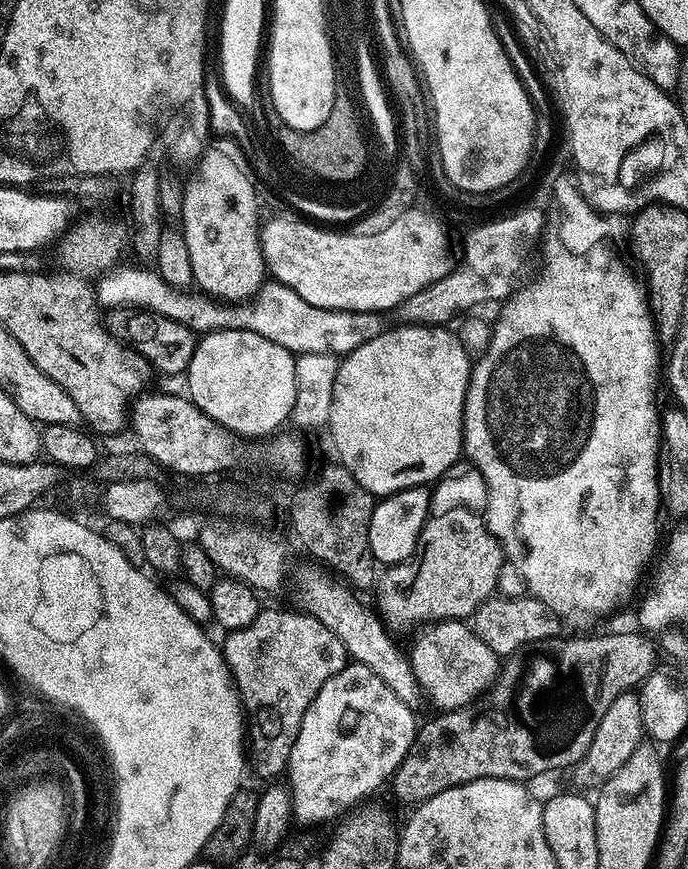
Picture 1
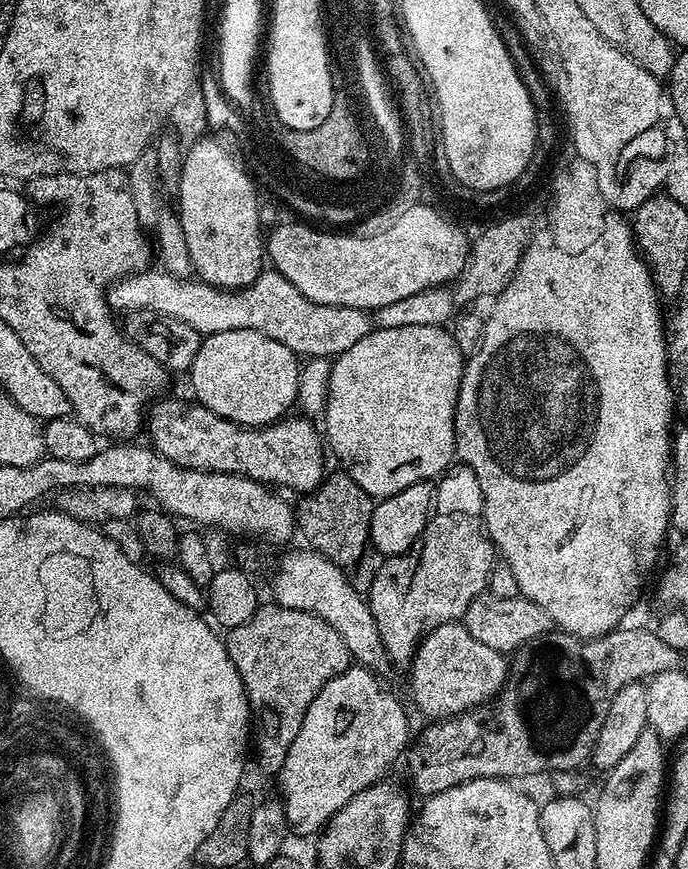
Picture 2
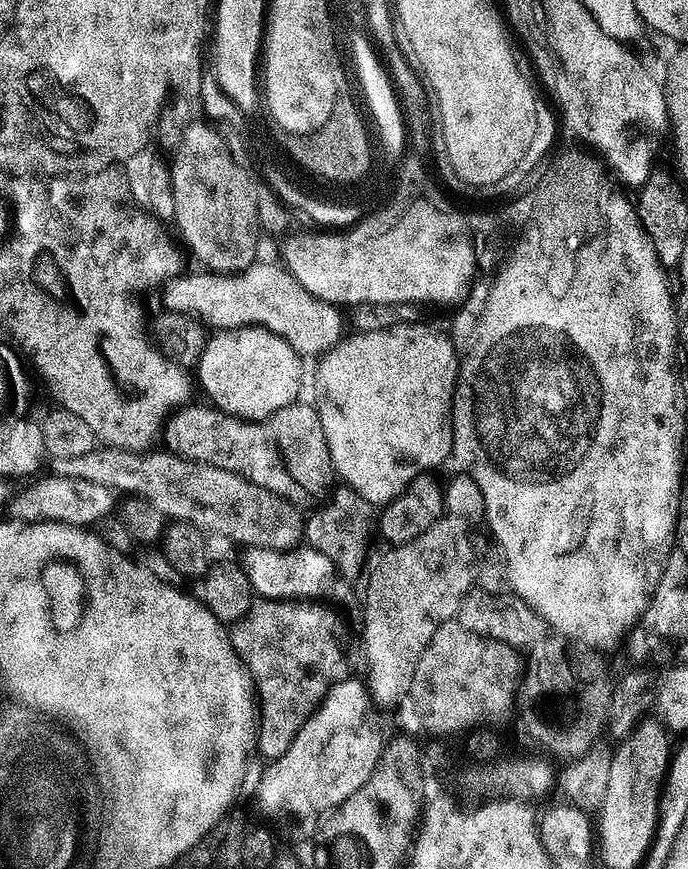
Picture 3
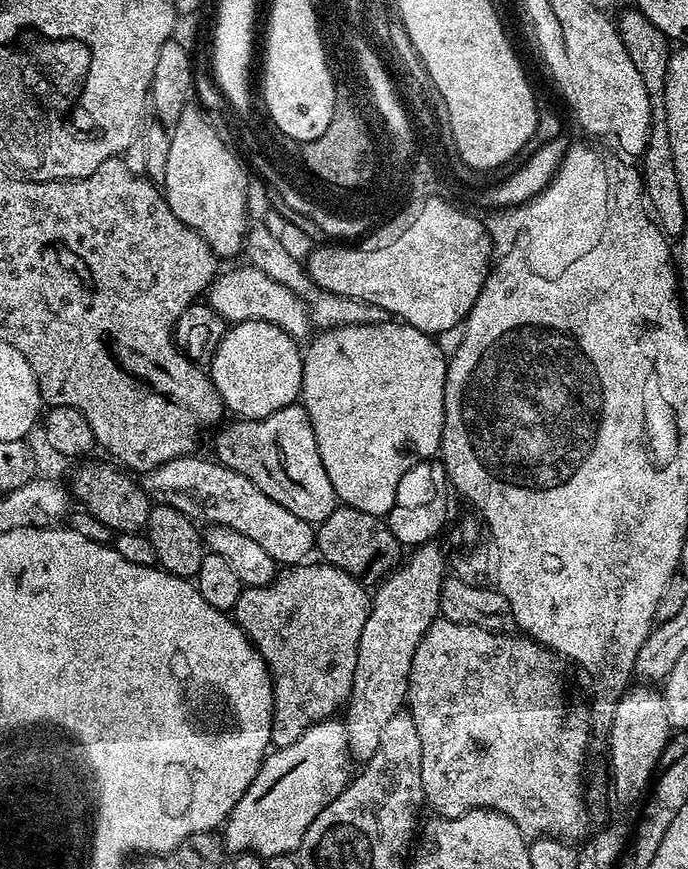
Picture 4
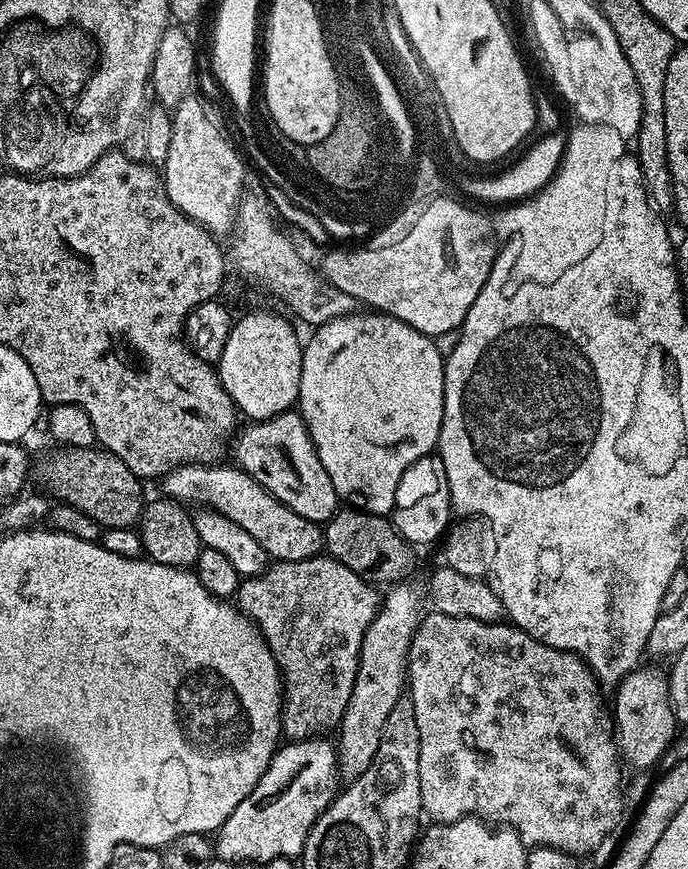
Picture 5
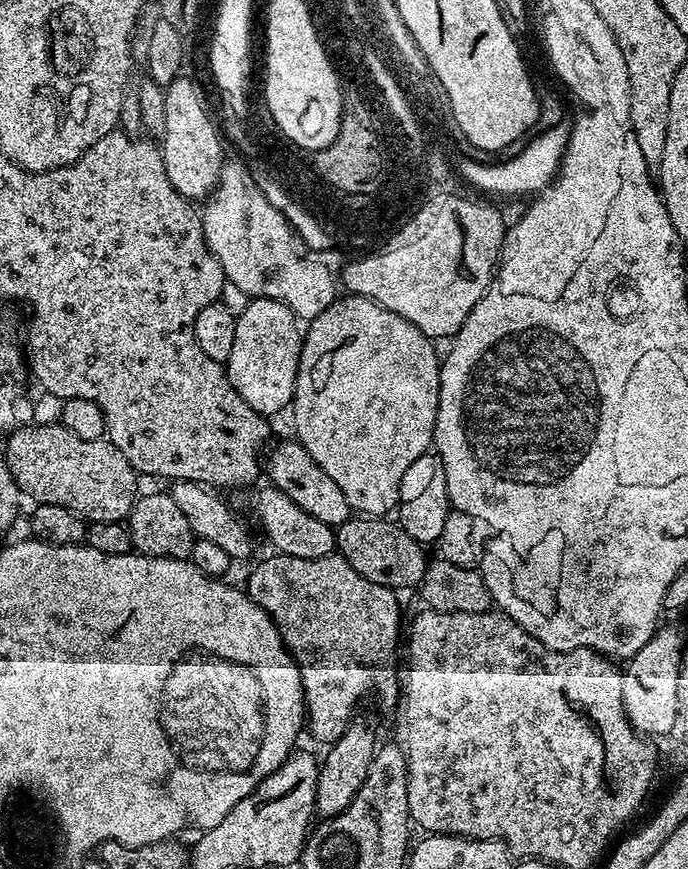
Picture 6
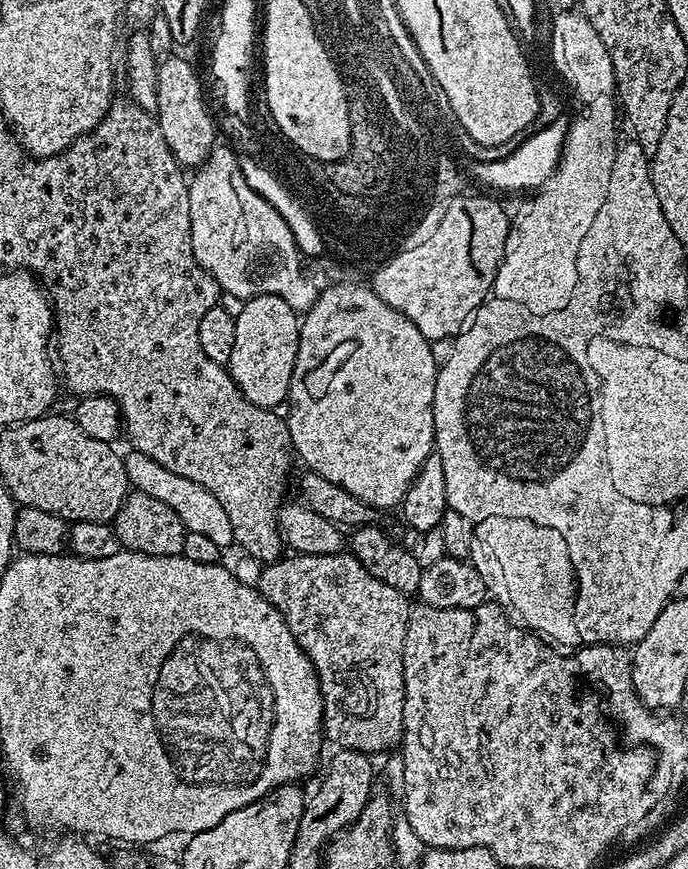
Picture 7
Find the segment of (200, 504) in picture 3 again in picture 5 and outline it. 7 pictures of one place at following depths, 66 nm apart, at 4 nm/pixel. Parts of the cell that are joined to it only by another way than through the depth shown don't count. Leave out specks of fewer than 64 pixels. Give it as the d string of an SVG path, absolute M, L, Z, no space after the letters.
M187 464L175 468L163 477L163 495L169 500L189 502L201 500L201 505L215 509L236 522L253 535L254 540L262 546L271 559L282 561L304 561L319 555L324 548L324 536L321 525L310 522L302 515L290 510L284 503L278 502L273 495L243 469L220 468L224 466L203 466Z

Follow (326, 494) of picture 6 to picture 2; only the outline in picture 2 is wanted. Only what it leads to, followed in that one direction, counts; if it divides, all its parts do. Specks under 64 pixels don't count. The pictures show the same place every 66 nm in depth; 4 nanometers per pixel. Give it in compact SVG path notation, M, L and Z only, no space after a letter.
M161 399L151 409L146 420L146 432L148 428L148 436L152 439L149 440L151 447L155 448L161 456L165 456L170 462L174 462L183 468L193 468L204 472L237 473L256 480L259 484L275 486L280 490L289 488L292 492L300 492L299 494L313 492L323 482L326 475L326 469L324 469L326 448L322 443L321 433L318 428L318 433L316 433L316 428L312 425L315 423L311 419L300 414L295 414L296 416L288 414L272 424L265 424L262 428L246 428L243 424L235 424L218 414L214 414L199 402L183 404L180 400L163 400Z

